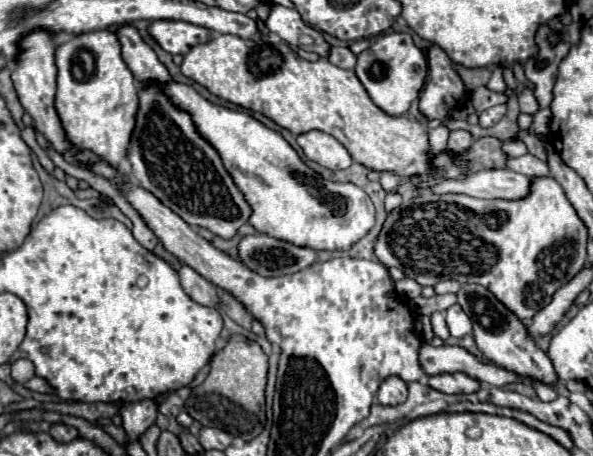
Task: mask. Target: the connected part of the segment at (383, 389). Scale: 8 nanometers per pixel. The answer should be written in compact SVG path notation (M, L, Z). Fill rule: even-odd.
M387 377L377 391L377 401L385 407L395 407L405 399L407 399L407 385L399 377Z

